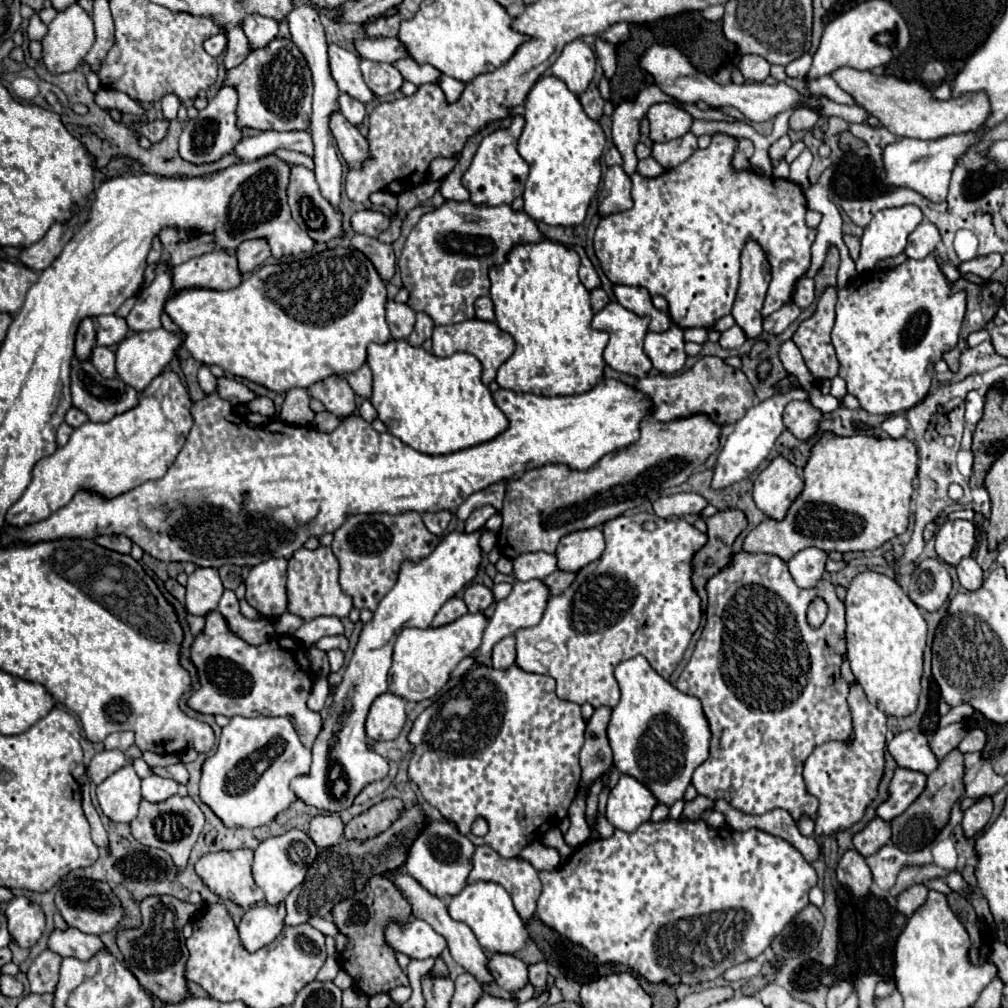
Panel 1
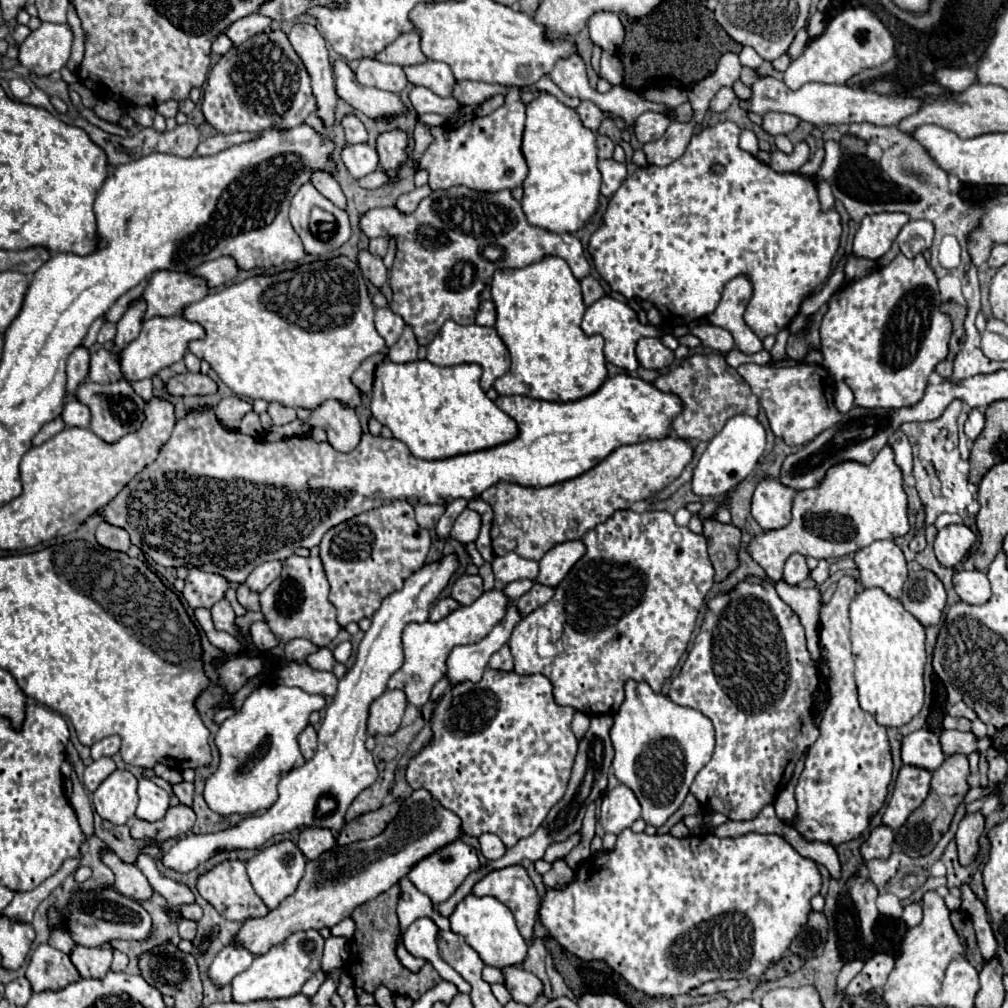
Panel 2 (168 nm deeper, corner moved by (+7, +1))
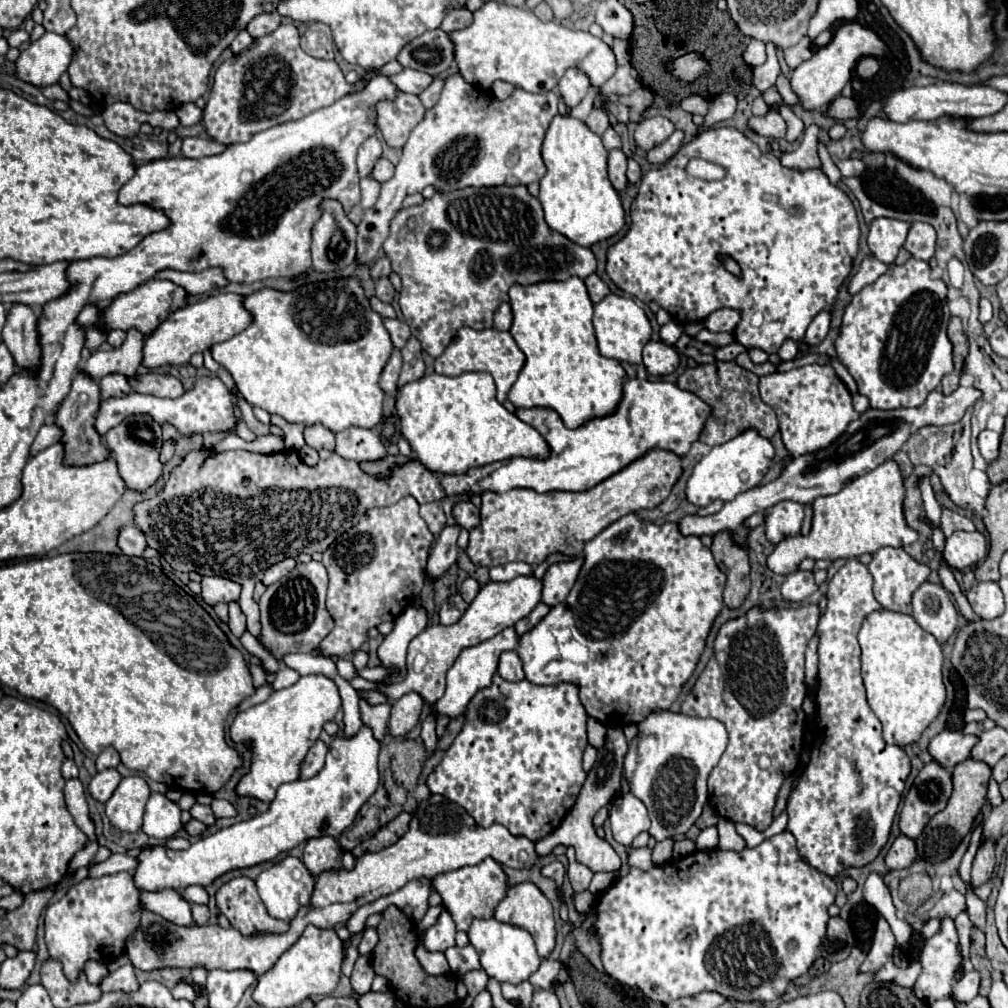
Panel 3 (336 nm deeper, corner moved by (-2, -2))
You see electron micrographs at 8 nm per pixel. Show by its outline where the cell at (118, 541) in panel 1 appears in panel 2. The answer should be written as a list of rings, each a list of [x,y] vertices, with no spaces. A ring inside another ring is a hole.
[[[101,522],[97,526],[97,542],[109,550],[119,550],[119,552],[127,552],[131,542],[129,542],[129,534],[123,528],[111,526],[107,522]]]

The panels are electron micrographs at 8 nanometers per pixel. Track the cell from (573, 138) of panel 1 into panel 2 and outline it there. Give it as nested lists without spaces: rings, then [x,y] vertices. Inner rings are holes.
[[[543,92],[527,104],[527,122],[523,132],[523,156],[529,168],[529,174],[523,182],[523,212],[531,226],[541,226],[549,232],[577,232],[597,210],[599,204],[599,186],[601,174],[597,170],[597,134],[583,126],[577,112],[563,102],[559,102],[553,94]]]

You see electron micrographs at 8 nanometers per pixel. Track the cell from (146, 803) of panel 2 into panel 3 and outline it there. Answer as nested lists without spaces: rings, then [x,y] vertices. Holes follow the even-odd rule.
[[[152,793],[146,803],[142,831],[148,837],[166,841],[172,835],[176,835],[180,829],[182,829],[182,823],[180,823],[178,805],[160,793]]]

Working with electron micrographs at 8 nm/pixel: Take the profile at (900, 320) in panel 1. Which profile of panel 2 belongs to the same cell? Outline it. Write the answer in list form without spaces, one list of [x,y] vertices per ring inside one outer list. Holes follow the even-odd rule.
[[[899,254],[889,266],[877,268],[861,280],[849,282],[839,288],[831,300],[821,322],[821,352],[825,356],[823,368],[833,380],[845,382],[853,394],[855,404],[861,408],[907,408],[917,404],[927,388],[927,378],[937,362],[949,354],[951,318],[939,310],[941,296],[937,276],[925,258],[905,258]]]

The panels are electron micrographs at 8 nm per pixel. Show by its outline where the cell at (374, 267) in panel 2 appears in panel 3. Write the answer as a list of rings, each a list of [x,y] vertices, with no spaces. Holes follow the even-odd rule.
[[[380,279],[380,281],[376,281],[376,297],[380,299],[380,301],[384,301],[384,303],[392,303],[394,301],[394,287],[392,287],[392,283],[390,283],[390,279]]]

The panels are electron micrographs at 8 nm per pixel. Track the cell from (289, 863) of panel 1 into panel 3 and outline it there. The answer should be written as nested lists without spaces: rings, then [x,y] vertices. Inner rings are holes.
[[[286,857],[262,871],[256,879],[256,887],[270,917],[290,923],[298,909],[310,903],[314,877],[300,859]]]

